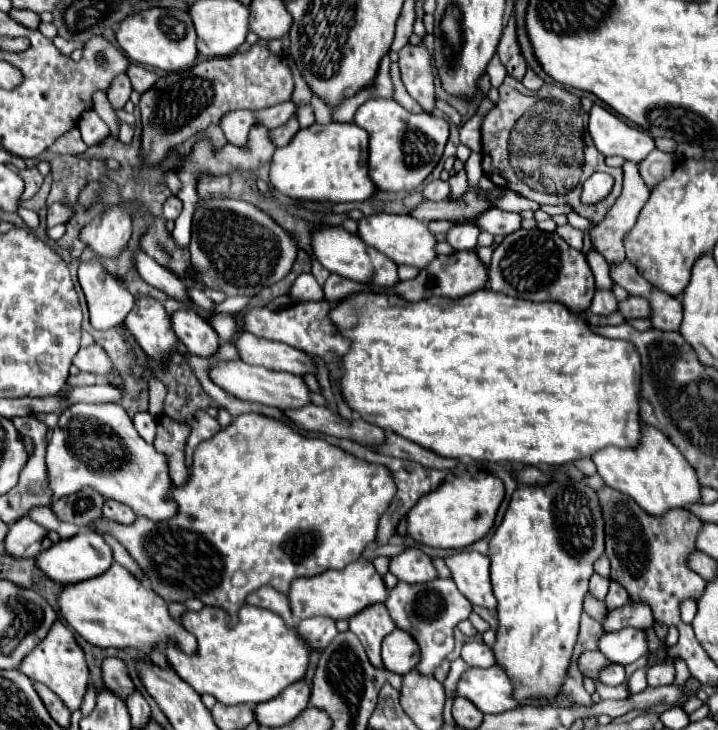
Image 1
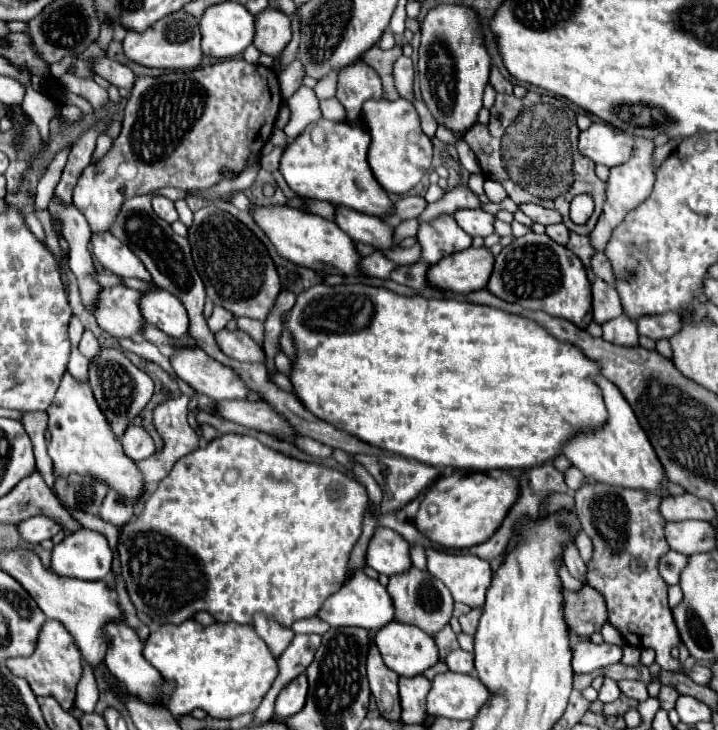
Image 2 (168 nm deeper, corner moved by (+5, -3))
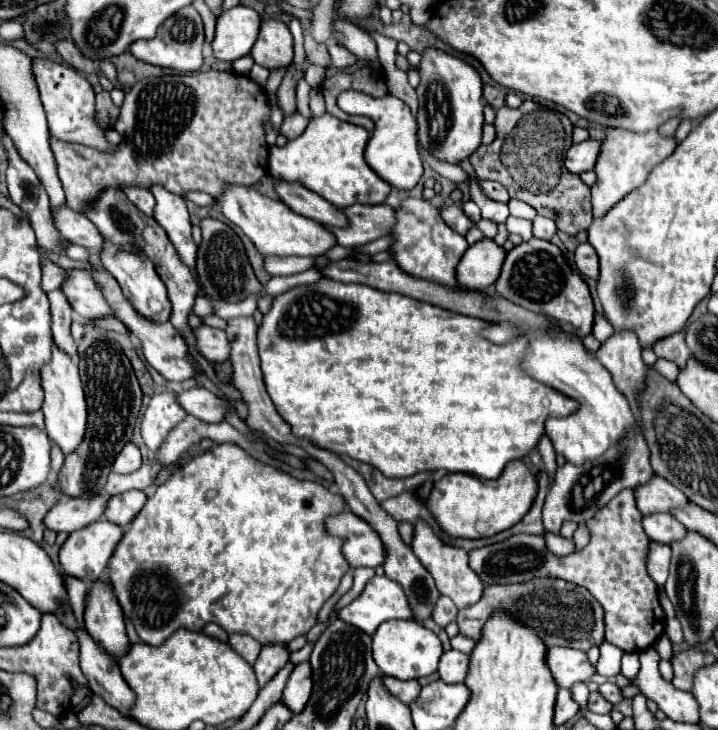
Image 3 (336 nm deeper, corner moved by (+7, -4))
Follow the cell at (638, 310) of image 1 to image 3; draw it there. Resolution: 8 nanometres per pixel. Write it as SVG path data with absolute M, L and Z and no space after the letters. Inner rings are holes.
M679 330L677 334L671 334L669 338L661 338L659 342L653 344L653 352L659 358L667 358L673 360L679 368L685 366L689 354L689 348L685 346L685 330Z

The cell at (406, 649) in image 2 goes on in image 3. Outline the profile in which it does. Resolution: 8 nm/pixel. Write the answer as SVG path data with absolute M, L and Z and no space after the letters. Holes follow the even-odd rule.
M387 620L373 634L373 658L385 676L411 680L429 676L437 670L441 658L441 640L429 628L413 620Z

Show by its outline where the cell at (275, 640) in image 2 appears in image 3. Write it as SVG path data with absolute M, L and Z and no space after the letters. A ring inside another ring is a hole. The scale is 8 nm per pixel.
M263 646L261 654L255 662L255 674L259 680L259 686L265 686L265 682L269 682L279 668L283 668L289 660L289 650L287 646Z

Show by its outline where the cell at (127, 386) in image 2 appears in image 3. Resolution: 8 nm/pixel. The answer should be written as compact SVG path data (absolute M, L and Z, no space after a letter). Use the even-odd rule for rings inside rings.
M85 332L79 344L79 372L89 408L87 434L81 446L73 454L65 456L59 472L59 488L69 498L93 498L105 490L113 458L131 440L133 426L141 410L143 392L119 342L107 338L103 332Z

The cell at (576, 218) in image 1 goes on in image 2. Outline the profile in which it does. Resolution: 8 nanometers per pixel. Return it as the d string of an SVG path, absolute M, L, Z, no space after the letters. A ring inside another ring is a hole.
M523 203L519 205L519 209L531 217L535 223L541 223L541 225L549 225L549 223L559 223L561 221L561 215L557 211L551 211L551 209L545 209L541 205L533 205L533 203Z

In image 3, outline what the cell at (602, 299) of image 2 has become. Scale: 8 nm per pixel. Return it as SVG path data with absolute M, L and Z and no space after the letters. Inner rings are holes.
M595 312L593 336L595 336L599 342L605 342L611 334L613 334L613 326L611 326L611 322L605 318L605 314L603 314L603 312Z

